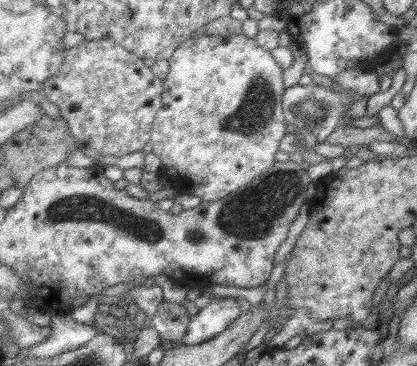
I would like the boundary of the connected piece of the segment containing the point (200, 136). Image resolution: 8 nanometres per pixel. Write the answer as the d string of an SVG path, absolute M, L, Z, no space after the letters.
M243 33L231 35L204 34L200 37L192 37L184 42L183 45L180 45L180 48L176 50L169 62L171 70L165 79L163 109L160 109L159 114L156 116L151 139L152 152L162 161L159 176L164 177L167 181L171 181L178 194L185 193L186 195L198 196L203 203L223 200L230 194L236 193L242 186L252 182L260 174L264 174L268 172L268 169L272 169L276 165L276 154L280 150L282 138L288 134L286 126L289 124L283 109L283 99L287 93L287 87L284 83L285 70L274 60L274 56L270 54L270 51L260 46L255 38L245 36Z

